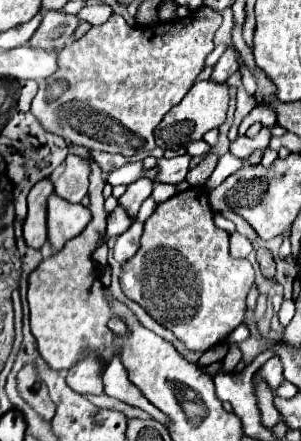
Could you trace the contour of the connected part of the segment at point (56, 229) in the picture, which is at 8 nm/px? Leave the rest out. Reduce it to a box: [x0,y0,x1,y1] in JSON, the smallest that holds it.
[47,194,91,252]

